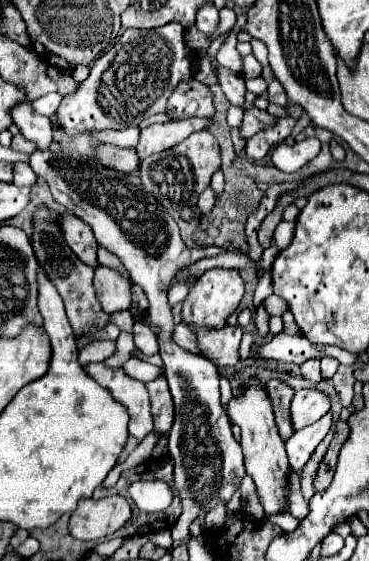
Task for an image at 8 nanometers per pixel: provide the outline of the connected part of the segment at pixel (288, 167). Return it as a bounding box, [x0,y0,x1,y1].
[272,138,320,172]

